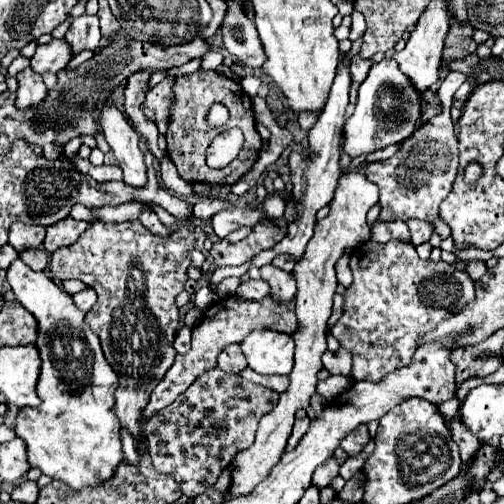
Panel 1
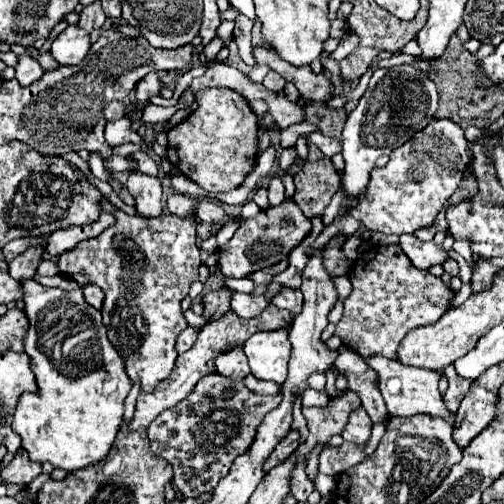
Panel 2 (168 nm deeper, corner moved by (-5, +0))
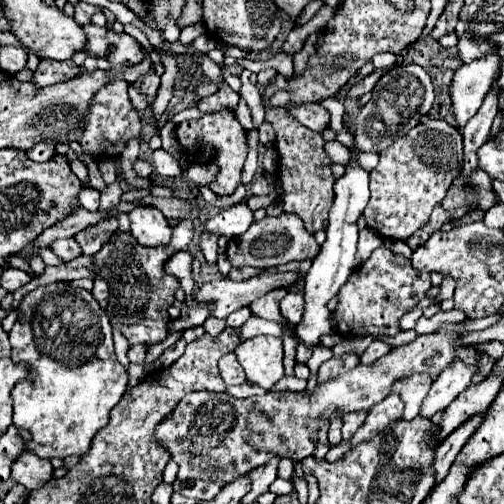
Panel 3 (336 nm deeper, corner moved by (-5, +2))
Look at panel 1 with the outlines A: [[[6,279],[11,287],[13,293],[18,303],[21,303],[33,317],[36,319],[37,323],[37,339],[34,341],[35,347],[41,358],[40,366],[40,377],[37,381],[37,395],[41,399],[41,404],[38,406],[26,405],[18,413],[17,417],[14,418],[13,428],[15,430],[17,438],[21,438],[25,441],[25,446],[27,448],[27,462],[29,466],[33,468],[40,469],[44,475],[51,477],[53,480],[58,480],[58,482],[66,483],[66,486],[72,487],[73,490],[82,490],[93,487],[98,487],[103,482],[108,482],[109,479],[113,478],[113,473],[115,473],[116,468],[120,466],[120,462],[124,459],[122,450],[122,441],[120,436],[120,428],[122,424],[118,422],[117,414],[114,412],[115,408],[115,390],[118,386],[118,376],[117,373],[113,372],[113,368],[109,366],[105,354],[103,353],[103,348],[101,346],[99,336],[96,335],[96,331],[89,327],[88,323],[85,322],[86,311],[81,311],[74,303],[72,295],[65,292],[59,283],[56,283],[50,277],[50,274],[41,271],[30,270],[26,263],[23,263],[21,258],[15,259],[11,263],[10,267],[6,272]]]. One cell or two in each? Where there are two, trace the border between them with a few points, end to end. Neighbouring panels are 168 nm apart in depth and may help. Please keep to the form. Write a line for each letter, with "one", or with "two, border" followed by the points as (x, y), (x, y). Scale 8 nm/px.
A: one

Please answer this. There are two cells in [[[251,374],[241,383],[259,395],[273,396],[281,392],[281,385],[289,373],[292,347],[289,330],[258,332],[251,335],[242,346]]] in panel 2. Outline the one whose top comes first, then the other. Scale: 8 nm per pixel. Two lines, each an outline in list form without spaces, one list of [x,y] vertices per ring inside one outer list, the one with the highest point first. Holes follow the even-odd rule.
[[[288,329],[254,333],[246,340],[242,350],[254,377],[274,381],[280,386],[286,381],[292,351]]]
[[[254,374],[246,375],[241,383],[249,387],[249,391],[254,391],[254,393],[258,393],[259,395],[273,396],[281,392],[281,386],[278,383],[257,379],[257,377],[254,377]]]

